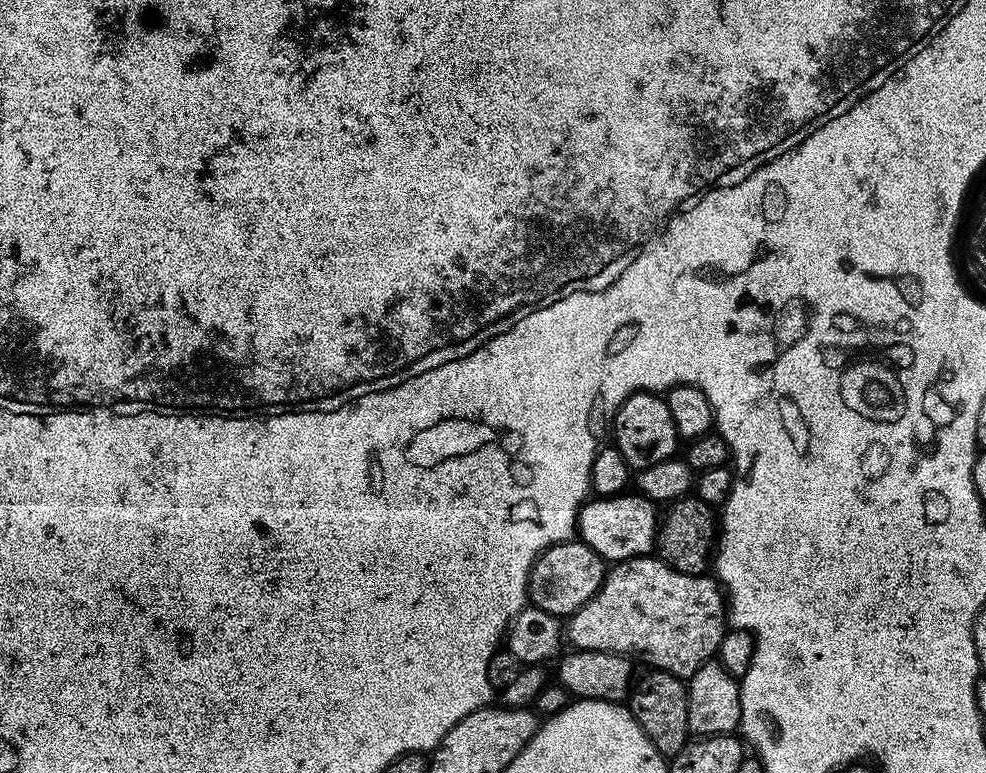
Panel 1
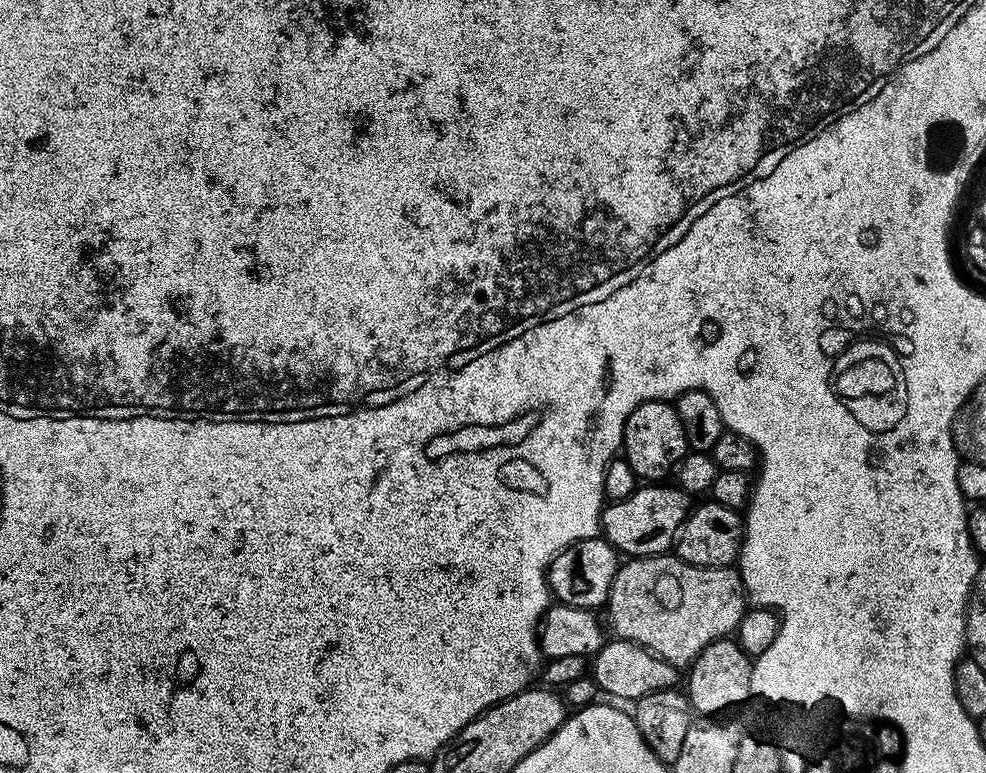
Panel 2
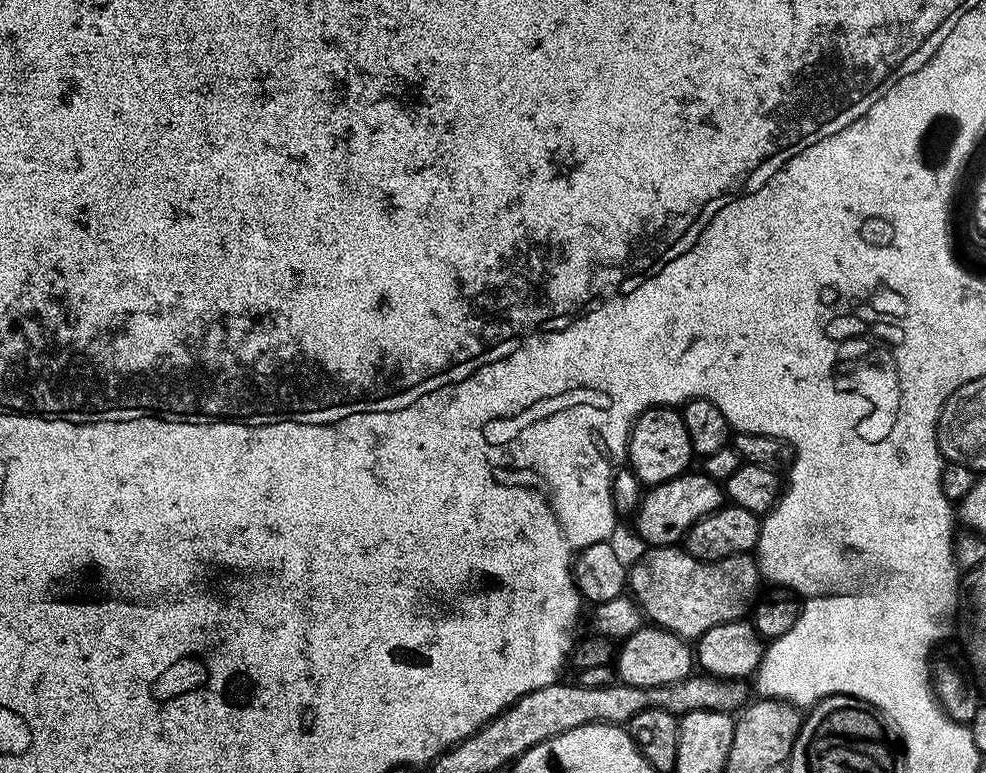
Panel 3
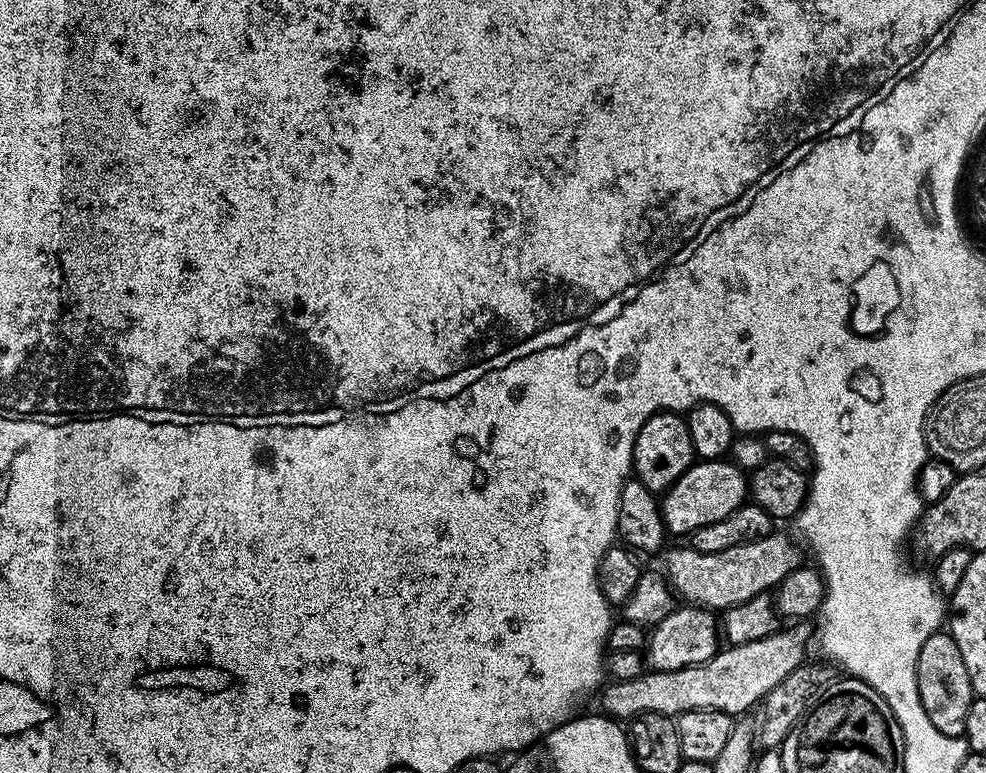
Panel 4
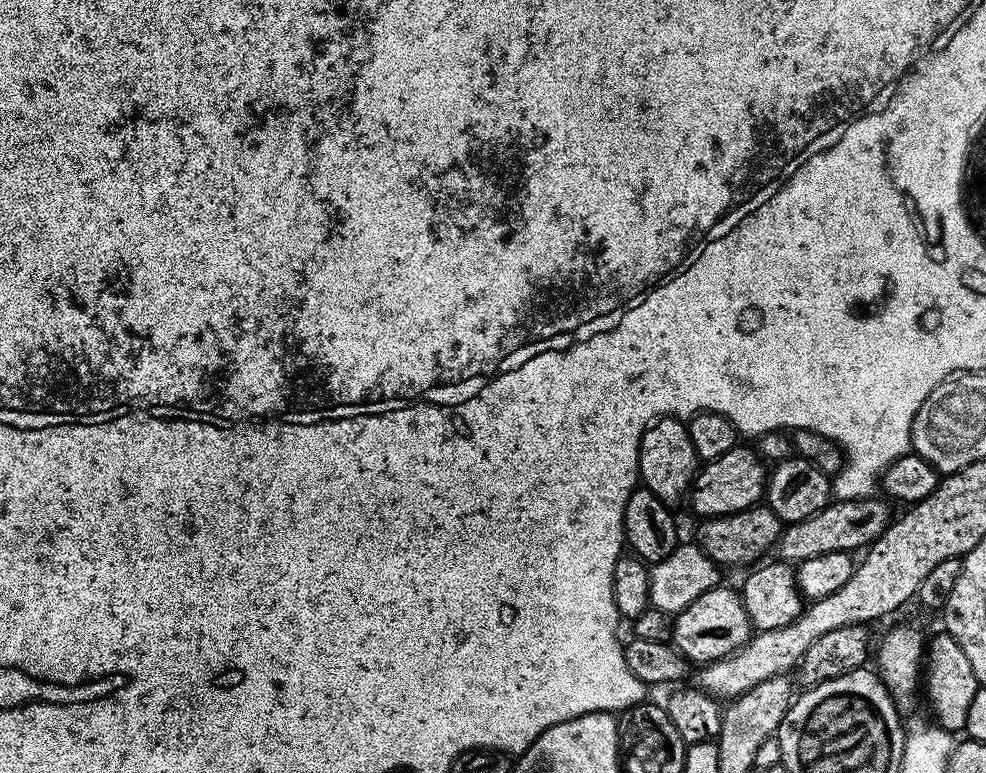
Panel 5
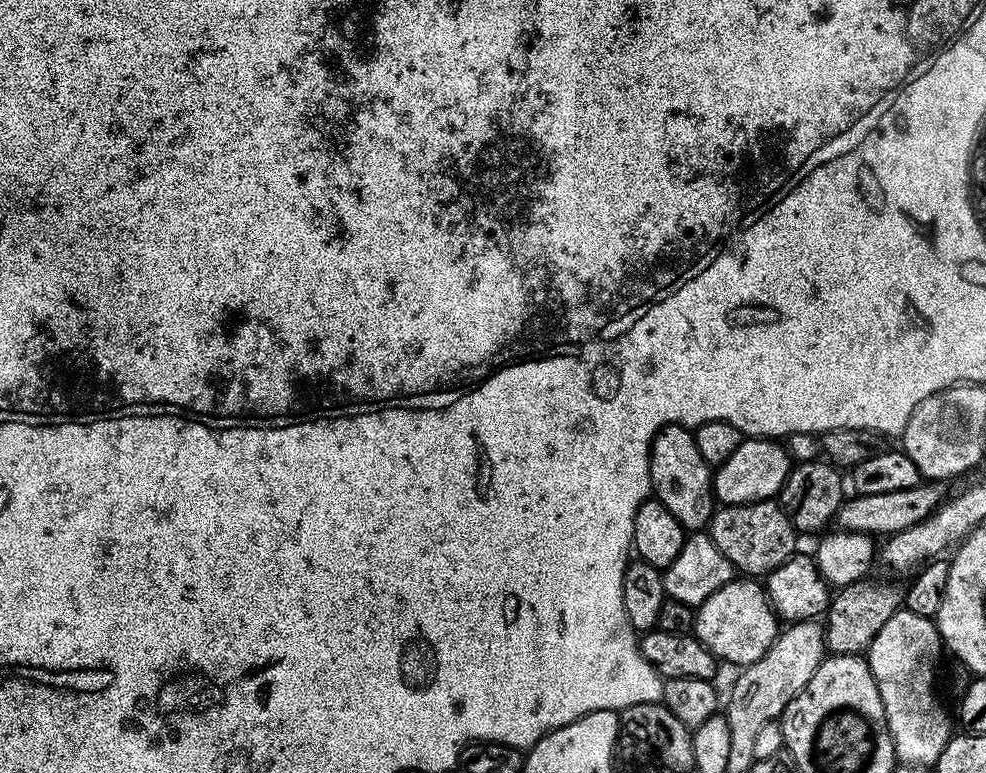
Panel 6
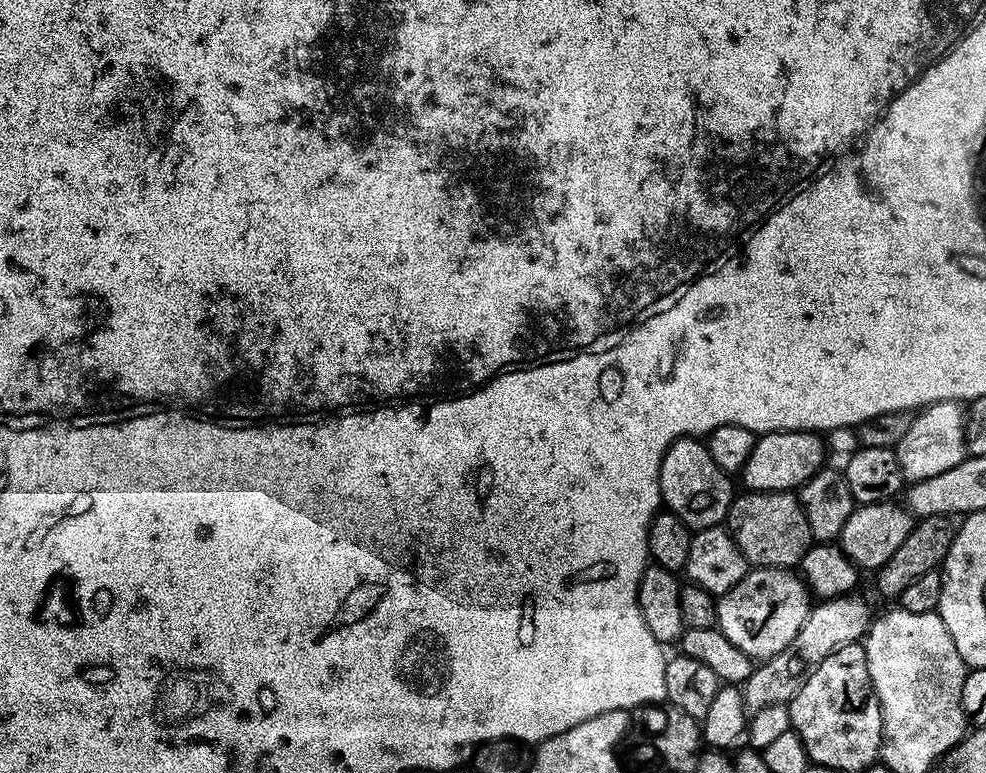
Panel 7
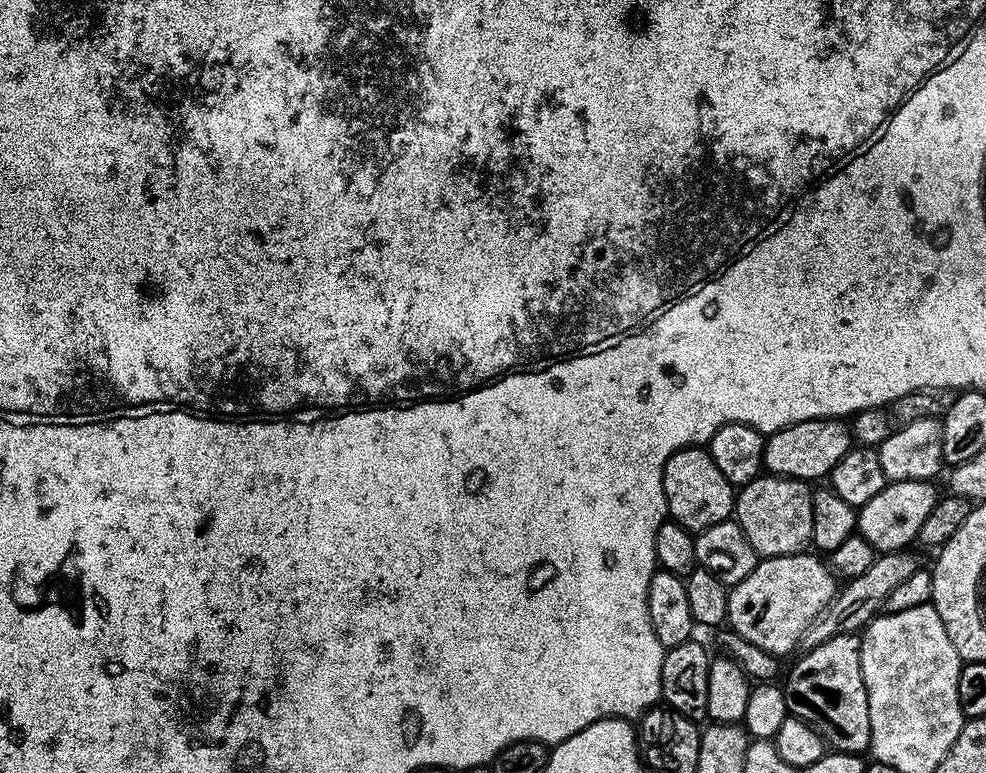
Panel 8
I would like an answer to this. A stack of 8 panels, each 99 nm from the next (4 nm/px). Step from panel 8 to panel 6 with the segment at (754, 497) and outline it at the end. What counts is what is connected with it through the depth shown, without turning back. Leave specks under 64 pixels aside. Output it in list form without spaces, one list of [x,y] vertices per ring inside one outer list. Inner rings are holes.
[[[775,499],[759,500],[753,504],[725,504],[712,513],[706,529],[714,546],[730,558],[733,569],[748,578],[764,578],[797,551],[796,527]]]

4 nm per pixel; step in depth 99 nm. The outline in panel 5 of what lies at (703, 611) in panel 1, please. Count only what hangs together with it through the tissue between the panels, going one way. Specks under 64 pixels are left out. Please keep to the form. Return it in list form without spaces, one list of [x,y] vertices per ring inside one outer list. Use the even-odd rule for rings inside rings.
[[[869,498],[866,500],[841,500],[833,502],[827,508],[823,508],[818,514],[806,518],[802,522],[794,522],[787,525],[781,531],[780,543],[778,545],[779,559],[784,562],[791,562],[798,566],[803,560],[818,558],[818,554],[830,554],[831,552],[855,553],[855,548],[859,550],[867,549],[869,544],[873,544],[894,519],[894,512],[888,509],[889,501],[884,498]]]

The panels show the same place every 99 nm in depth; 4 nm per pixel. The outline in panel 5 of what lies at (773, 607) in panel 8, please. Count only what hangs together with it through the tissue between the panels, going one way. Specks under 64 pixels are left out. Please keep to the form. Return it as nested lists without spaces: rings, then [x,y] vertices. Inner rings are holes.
[[[724,587],[706,590],[706,594],[702,594],[702,598],[694,598],[694,602],[686,606],[686,610],[675,613],[671,643],[693,665],[703,666],[711,664],[713,660],[721,660],[724,656],[731,656],[748,643],[753,635],[754,629],[748,621],[739,591],[735,587]]]

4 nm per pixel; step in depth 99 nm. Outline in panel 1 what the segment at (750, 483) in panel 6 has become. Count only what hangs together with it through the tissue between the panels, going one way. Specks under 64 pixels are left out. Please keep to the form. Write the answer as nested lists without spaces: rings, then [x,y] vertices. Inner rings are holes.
[[[621,494],[592,498],[581,507],[578,517],[578,536],[605,562],[633,560],[636,556],[649,555],[656,546],[658,527],[657,505],[641,494]]]

